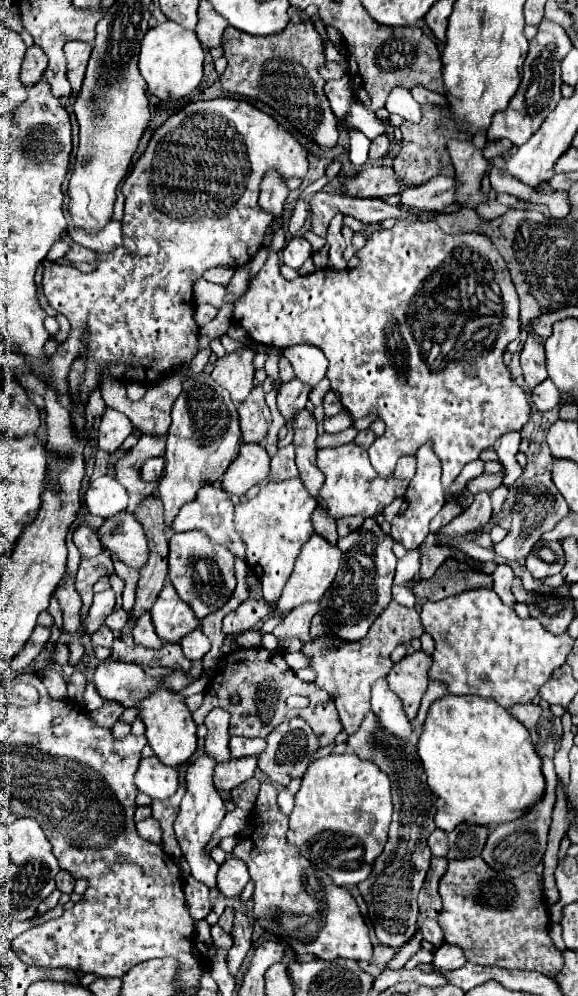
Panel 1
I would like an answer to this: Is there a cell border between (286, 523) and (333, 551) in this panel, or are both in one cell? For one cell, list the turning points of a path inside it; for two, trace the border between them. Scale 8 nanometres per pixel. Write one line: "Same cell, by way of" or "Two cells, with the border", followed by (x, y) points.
Two cells, with the border (276, 603), (281, 597), (284, 585), (289, 580), (289, 576), (291, 576), (295, 560), (301, 553), (303, 544), (306, 544), (307, 540), (314, 533)

